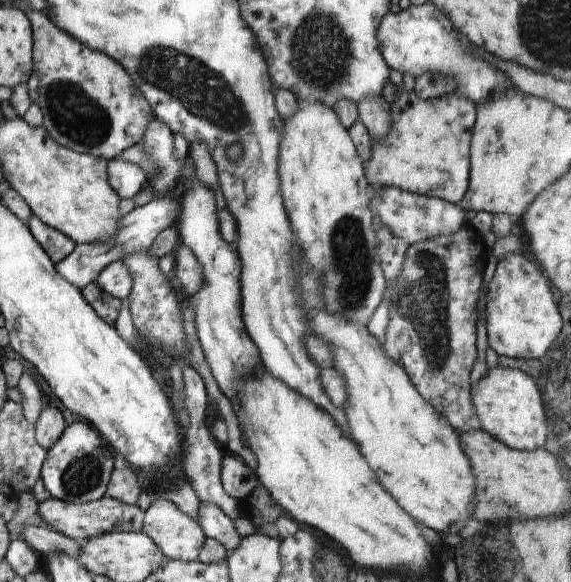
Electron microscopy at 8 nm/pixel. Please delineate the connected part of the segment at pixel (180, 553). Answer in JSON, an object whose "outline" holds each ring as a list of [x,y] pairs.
{"outline":[[[155,500],[144,512],[143,530],[148,538],[161,550],[161,554],[167,559],[183,562],[198,561],[198,556],[204,546],[206,535],[201,526],[181,510],[172,501]]]}

